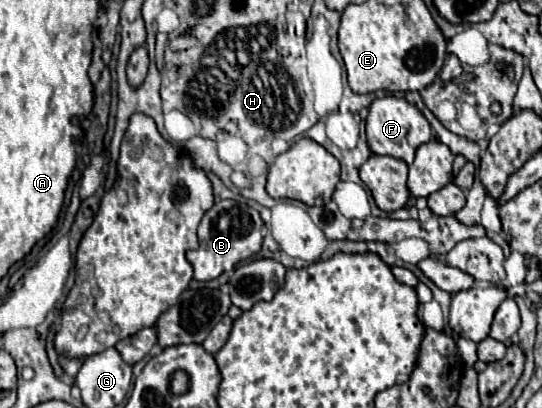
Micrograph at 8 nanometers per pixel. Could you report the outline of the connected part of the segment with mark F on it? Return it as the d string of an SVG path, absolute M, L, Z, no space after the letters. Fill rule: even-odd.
M393 95L375 99L369 107L369 115L367 115L365 123L367 123L369 149L377 155L391 155L395 159L401 159L407 165L413 163L417 147L433 139L433 131L431 131L427 119L421 115L421 111L415 105L407 103L405 99L397 99Z

